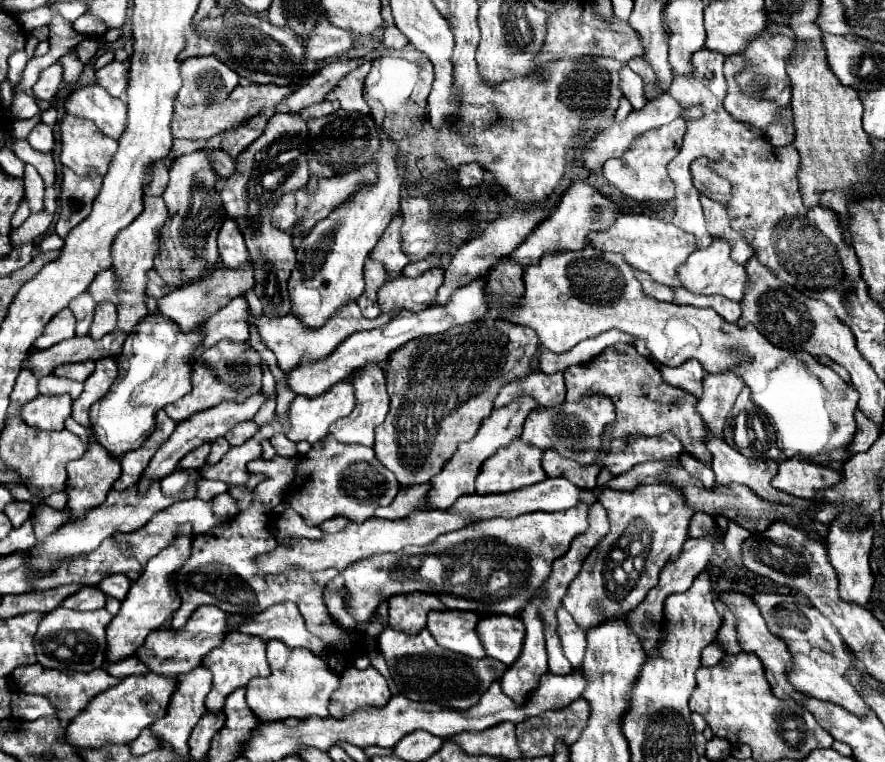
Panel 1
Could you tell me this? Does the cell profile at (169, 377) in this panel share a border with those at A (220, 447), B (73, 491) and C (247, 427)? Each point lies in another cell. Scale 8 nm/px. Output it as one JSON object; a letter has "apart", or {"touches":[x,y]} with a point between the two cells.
{"A":"apart","B":{"touches":[105,448]},"C":"apart"}

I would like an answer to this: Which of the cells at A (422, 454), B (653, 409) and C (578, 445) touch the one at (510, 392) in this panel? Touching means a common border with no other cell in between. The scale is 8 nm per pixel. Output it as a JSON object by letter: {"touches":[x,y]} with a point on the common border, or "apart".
{"A":{"touches":[506,384]},"B":{"touches":[565,385]},"C":{"touches":[553,405]}}

